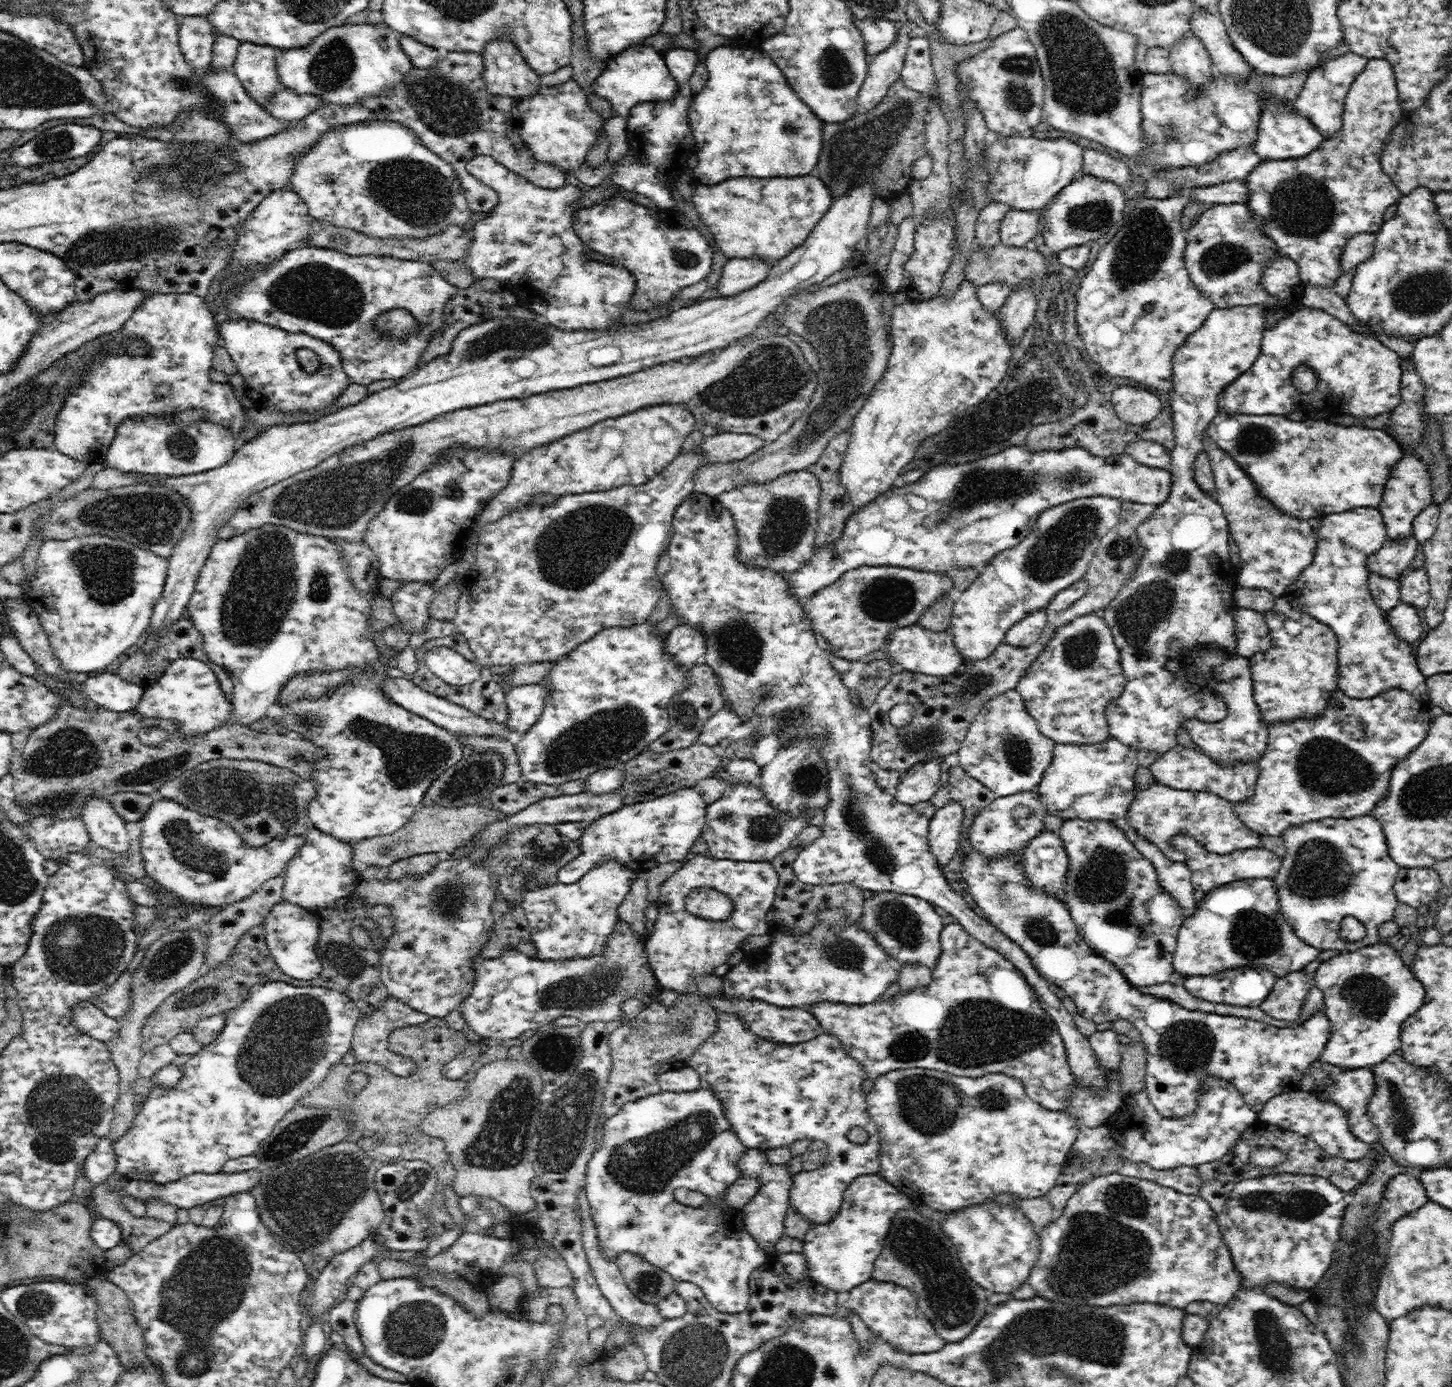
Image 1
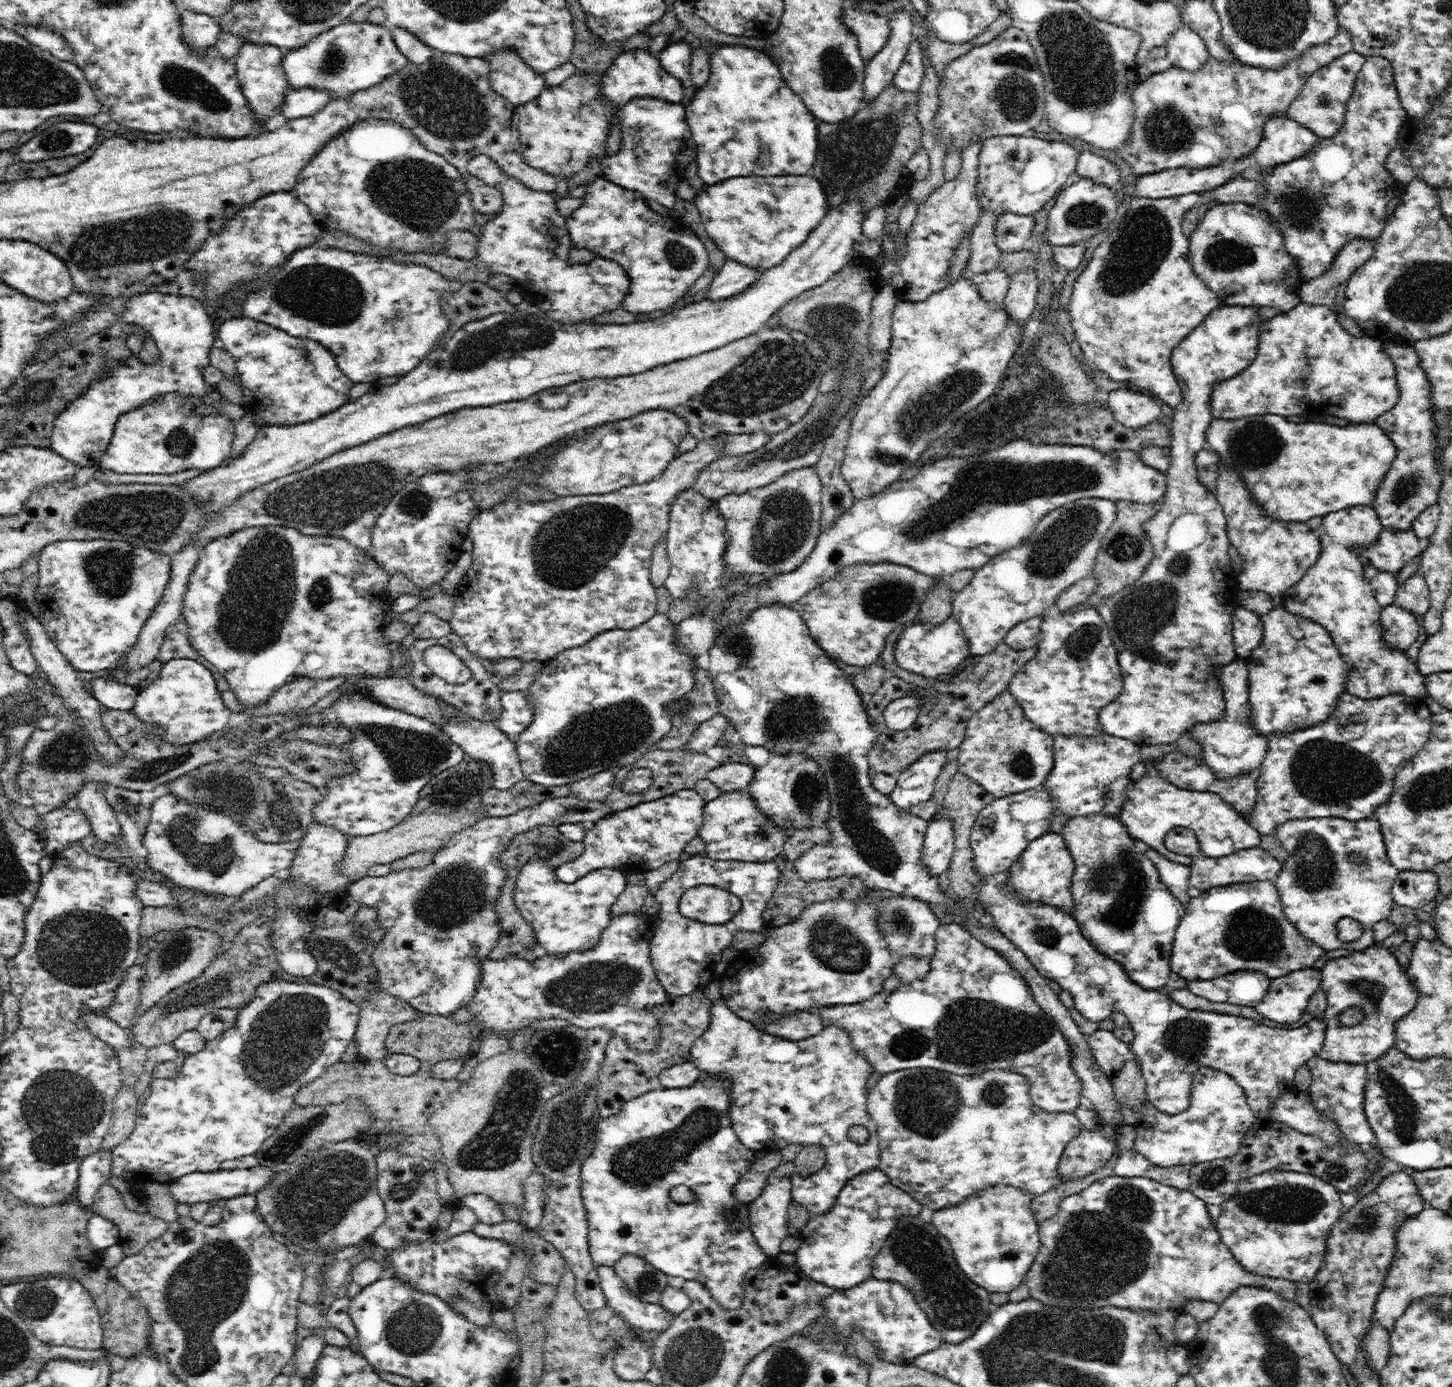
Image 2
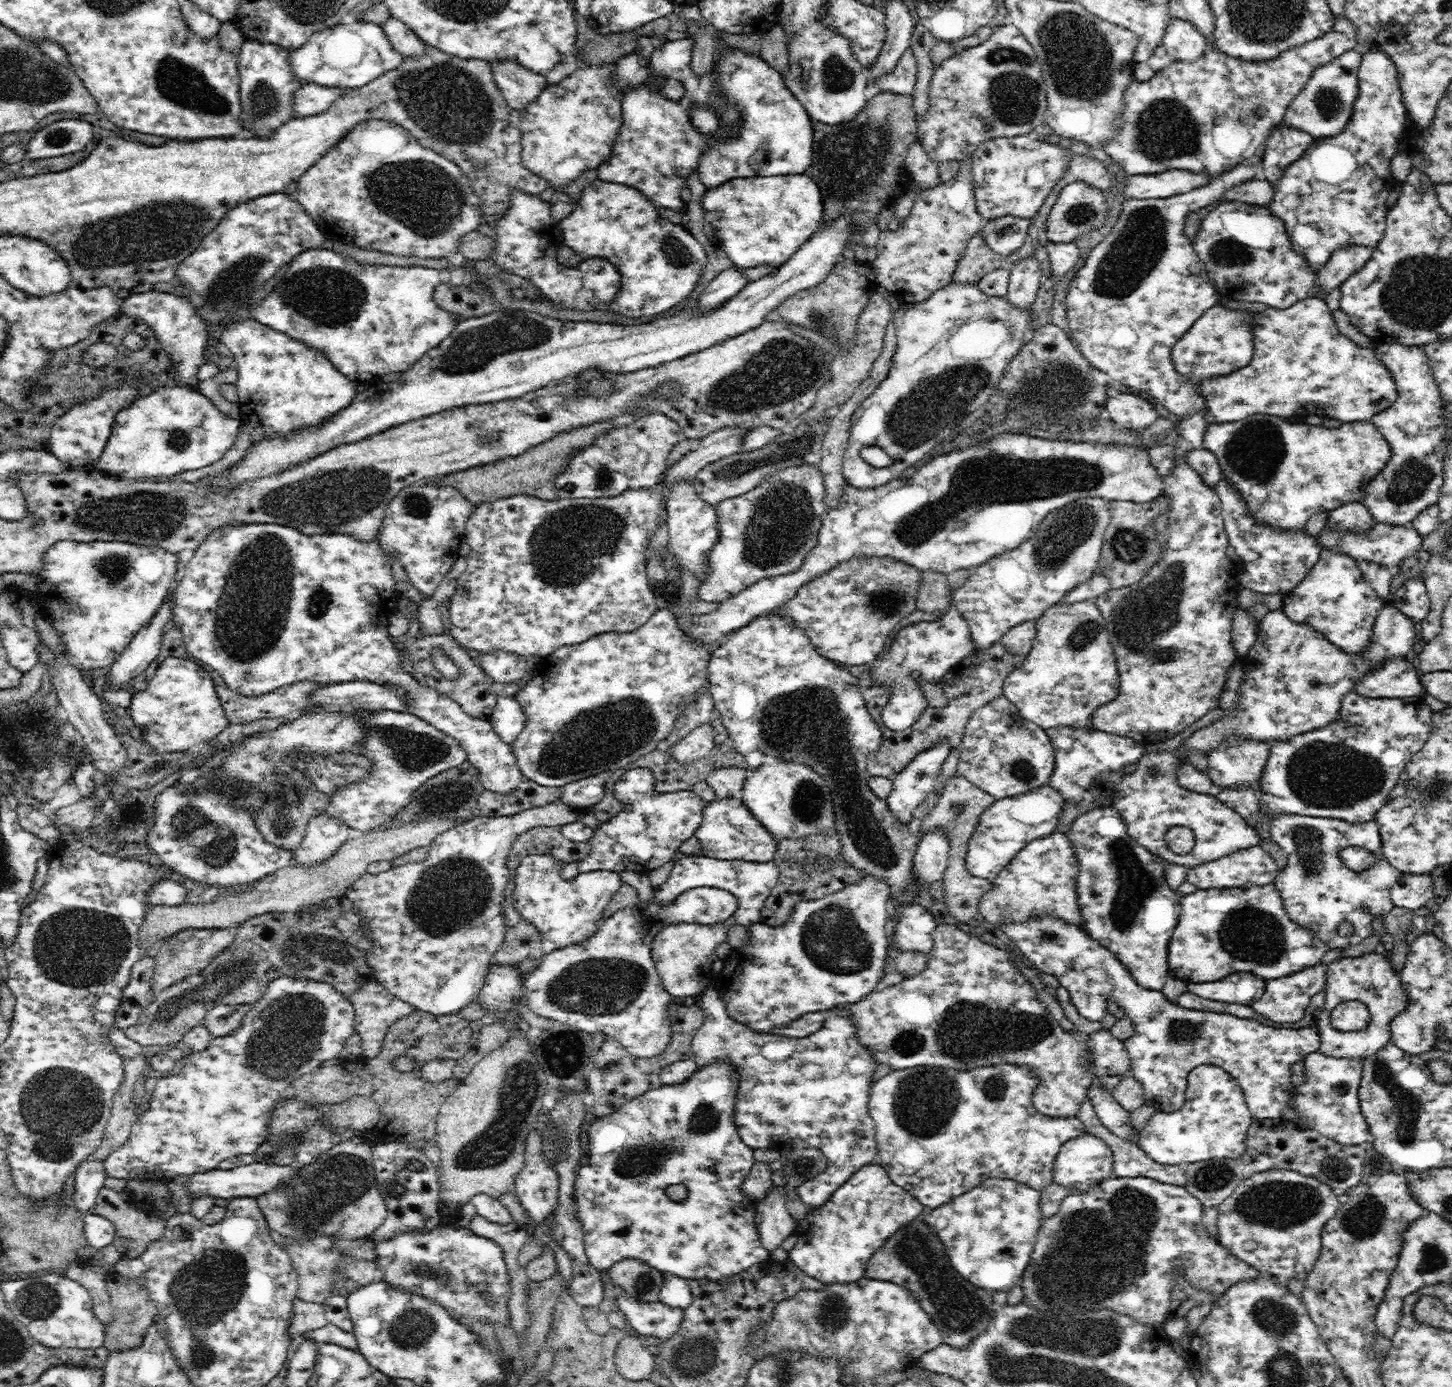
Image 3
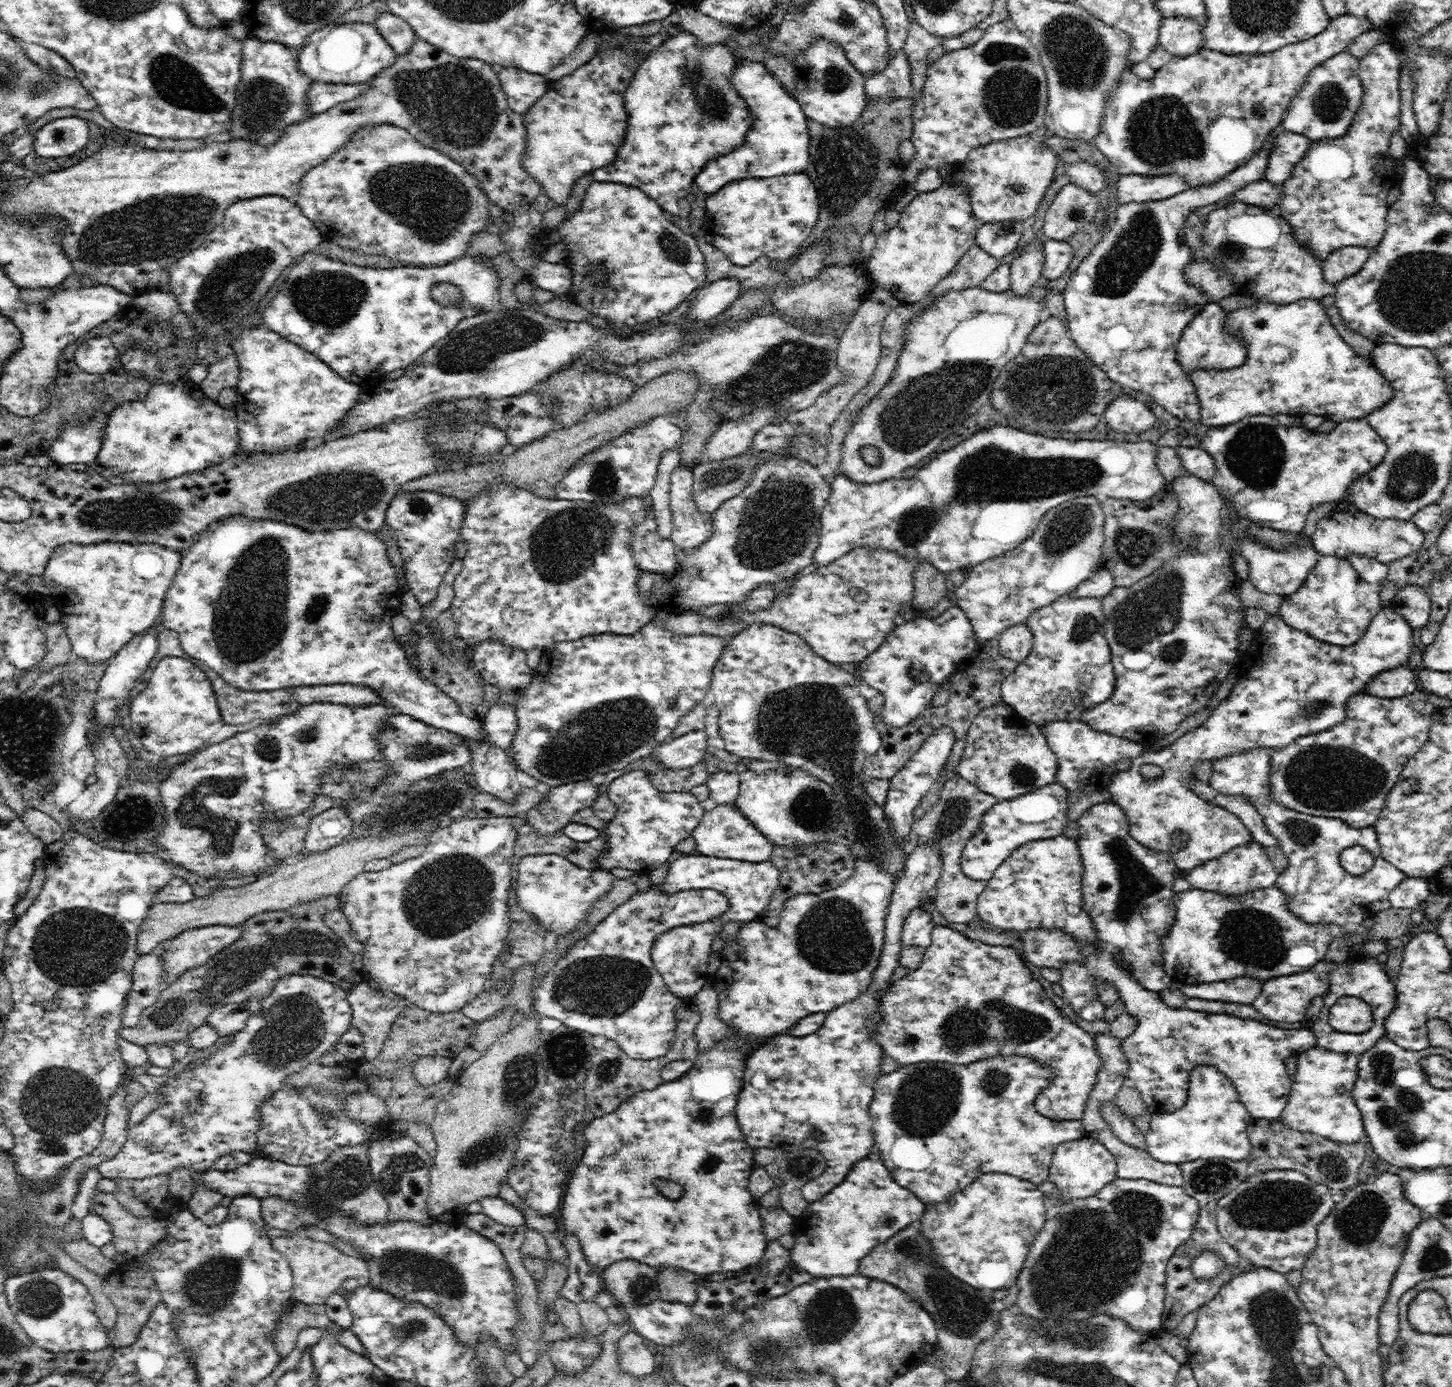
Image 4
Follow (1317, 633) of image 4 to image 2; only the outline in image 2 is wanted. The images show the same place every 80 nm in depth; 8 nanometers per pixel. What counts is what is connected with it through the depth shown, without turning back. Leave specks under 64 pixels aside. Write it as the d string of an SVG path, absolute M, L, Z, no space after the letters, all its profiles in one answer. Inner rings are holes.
M1356 505L1325 514L1319 528L1320 556L1295 585L1283 592L1283 605L1288 613L1326 627L1348 666L1346 692L1364 699L1404 694L1422 701L1428 695L1424 675L1406 651L1386 645L1380 623L1382 607L1366 581L1364 564L1356 551L1375 544L1382 528L1372 505Z

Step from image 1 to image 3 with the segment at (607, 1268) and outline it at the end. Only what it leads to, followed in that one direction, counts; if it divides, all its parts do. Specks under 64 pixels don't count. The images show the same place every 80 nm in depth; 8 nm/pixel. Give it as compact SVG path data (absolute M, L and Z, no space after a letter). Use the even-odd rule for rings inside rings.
M601 1271L603 1295L609 1299L634 1330L642 1337L654 1336L662 1341L669 1339L679 1329L684 1318L682 1308L672 1308L662 1302L639 1302L624 1290L616 1287L608 1271Z

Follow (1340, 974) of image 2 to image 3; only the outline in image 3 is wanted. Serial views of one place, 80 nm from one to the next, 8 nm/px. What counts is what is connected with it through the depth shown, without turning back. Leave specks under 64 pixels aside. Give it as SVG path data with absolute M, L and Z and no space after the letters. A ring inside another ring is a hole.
M1376 951L1359 957L1342 957L1326 966L1325 1005L1317 1016L1316 1028L1320 1033L1319 1051L1322 1054L1336 1058L1356 1057L1361 1060L1372 1056L1382 1046L1391 1042L1390 1023L1408 1006L1408 993L1400 983L1398 973L1392 969L1392 963L1387 954ZM1344 1000L1359 1000L1370 1012L1370 1023L1362 1030L1344 1032L1335 1029L1331 1023L1331 1012Z

